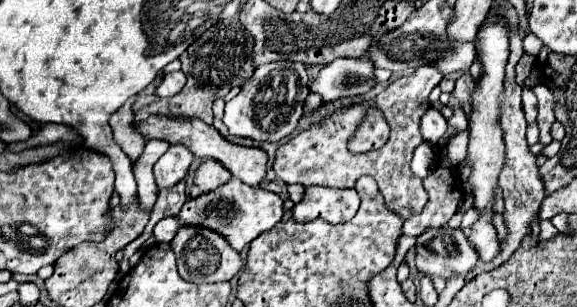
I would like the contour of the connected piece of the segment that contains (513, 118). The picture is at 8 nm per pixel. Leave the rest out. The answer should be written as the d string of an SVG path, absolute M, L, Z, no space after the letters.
M510 29L510 59L508 59L508 67L506 67L506 79L504 79L504 87L506 87L506 97L504 97L504 105L502 105L502 129L504 129L504 141L506 141L506 161L504 161L504 169L500 173L500 187L504 193L504 223L508 227L508 239L506 243L502 243L502 253L492 261L492 263L482 263L478 261L478 265L474 267L474 271L466 277L468 281L472 277L476 277L478 273L490 271L498 265L502 265L522 243L524 235L528 235L528 231L534 227L536 221L540 221L540 207L542 201L546 199L546 189L544 189L544 181L540 179L540 171L536 165L536 155L530 153L530 147L526 143L526 119L524 119L524 109L522 109L522 87L516 83L516 75L514 75L514 67L518 63L518 59L522 57L522 39L518 35L516 29Z

